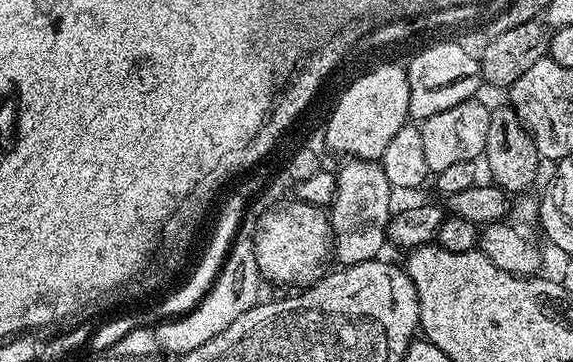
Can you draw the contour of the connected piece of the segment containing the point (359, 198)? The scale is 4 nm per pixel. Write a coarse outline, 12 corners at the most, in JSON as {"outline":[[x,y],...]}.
{"outline":[[346,160],[329,207],[342,266],[386,246],[393,190],[378,162]]}

